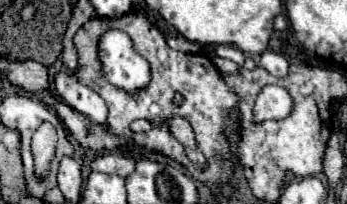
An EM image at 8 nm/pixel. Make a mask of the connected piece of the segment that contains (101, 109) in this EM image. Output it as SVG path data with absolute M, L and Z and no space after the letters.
M60 70L54 78L54 84L57 94L66 104L90 118L92 122L106 122L108 116L106 102L102 102L100 94L94 94L94 90L82 86L74 72Z

